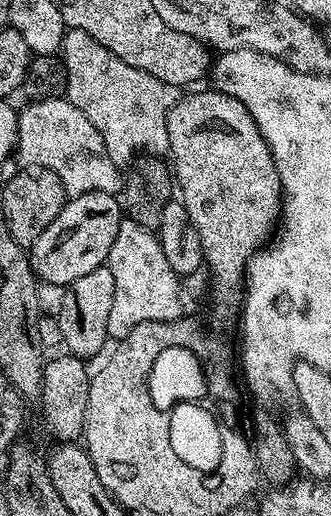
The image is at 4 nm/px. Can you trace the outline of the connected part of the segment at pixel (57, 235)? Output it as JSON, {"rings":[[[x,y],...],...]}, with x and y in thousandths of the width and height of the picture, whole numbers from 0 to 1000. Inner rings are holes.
{"rings":[[[269,372],[224,378],[211,388],[193,391],[184,411],[172,411],[160,434],[148,434],[148,442],[136,442],[136,450],[124,450],[124,457],[112,457],[106,471],[88,479],[94,517],[106,521],[109,539],[121,547],[208,556],[233,543],[245,543],[245,535],[281,527],[281,519],[314,514],[329,496],[329,481],[341,481],[341,465],[353,465],[353,442],[372,432],[375,421],[375,401],[344,376]]]}

